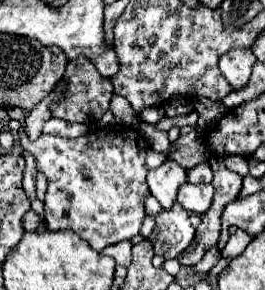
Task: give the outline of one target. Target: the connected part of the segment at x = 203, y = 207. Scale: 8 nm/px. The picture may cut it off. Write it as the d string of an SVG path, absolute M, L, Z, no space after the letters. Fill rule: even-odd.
M187 182L187 184L183 184L183 186L179 188L177 202L179 202L185 210L203 216L203 214L207 212L207 208L209 208L211 200L213 200L213 192L215 192L215 190L213 190L211 184L199 184L199 186L195 186L195 184L189 184L189 182Z

